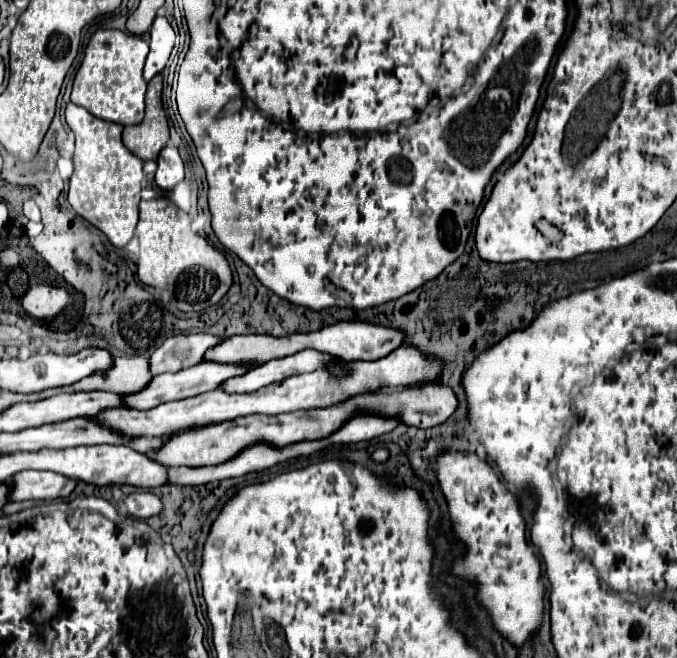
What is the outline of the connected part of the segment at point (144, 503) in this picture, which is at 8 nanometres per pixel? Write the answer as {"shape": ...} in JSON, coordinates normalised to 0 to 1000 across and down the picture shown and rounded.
{"shape":[[[196,748],[182,760],[182,769],[196,787],[220,787],[238,778],[238,760],[223,748]]]}

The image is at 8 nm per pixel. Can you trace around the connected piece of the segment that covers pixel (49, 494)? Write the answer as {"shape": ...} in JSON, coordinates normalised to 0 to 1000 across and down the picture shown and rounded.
{"shape":[[[34,714],[19,723],[13,733],[13,763],[34,763],[34,760],[84,760],[99,757],[111,736],[105,726],[96,726],[81,717],[52,717]]]}

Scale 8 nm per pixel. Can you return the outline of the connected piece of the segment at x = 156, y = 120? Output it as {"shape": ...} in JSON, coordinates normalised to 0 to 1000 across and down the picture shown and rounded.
{"shape":[[[232,112],[217,131],[217,164],[211,185],[199,191],[185,191],[182,198],[182,219],[208,243],[232,243],[238,225],[250,213],[250,188],[238,158],[238,134],[241,119]]]}

